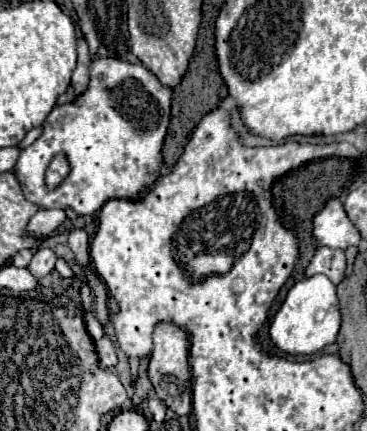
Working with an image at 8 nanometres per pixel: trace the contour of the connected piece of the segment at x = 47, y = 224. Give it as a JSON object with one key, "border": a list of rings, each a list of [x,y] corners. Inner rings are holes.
{"border":[[[40,210],[38,214],[34,214],[34,218],[30,220],[28,232],[34,234],[36,238],[46,238],[50,232],[54,232],[62,222],[66,220],[64,210]]]}

